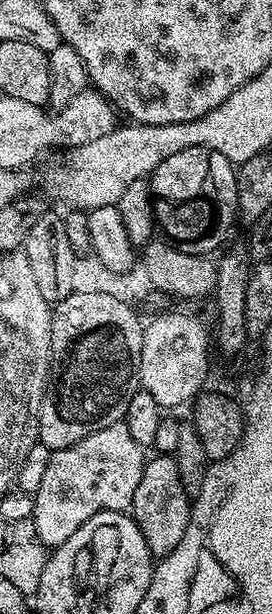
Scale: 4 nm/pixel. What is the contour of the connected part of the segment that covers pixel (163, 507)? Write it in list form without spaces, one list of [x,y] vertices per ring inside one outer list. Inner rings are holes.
[[[158,454],[142,467],[140,484],[136,484],[136,496],[132,496],[129,513],[134,523],[144,532],[144,540],[155,559],[167,558],[184,540],[184,532],[190,523],[190,507],[192,499],[184,492],[184,484],[180,480],[180,468],[176,468],[176,460],[168,454]]]

